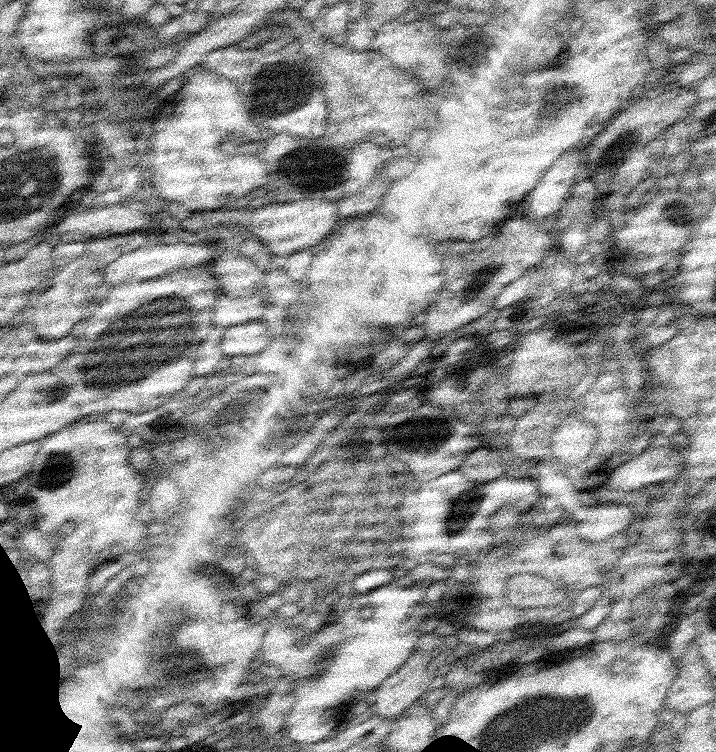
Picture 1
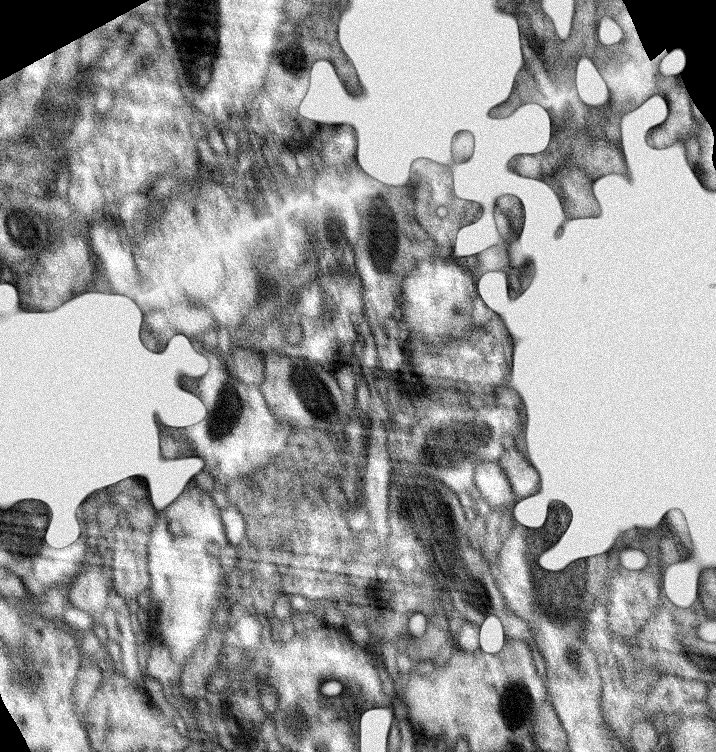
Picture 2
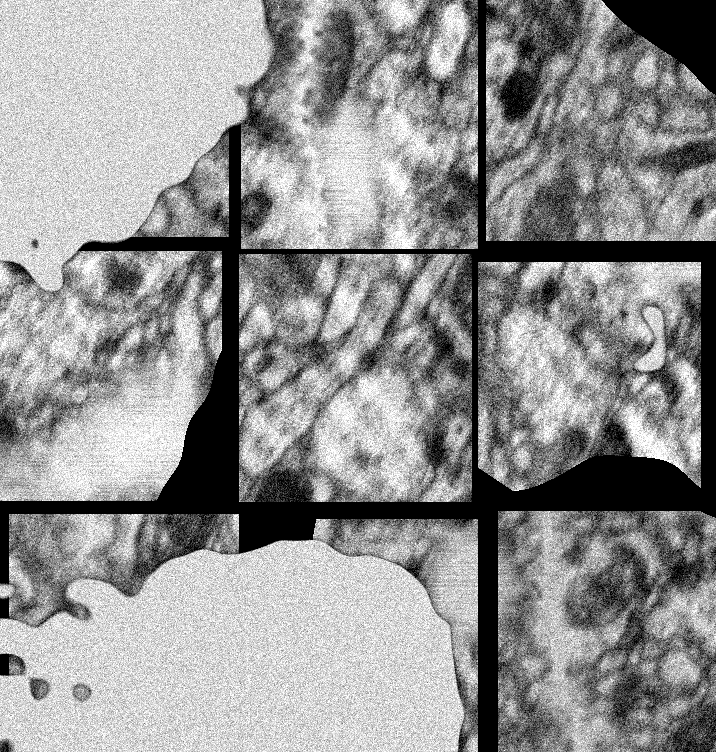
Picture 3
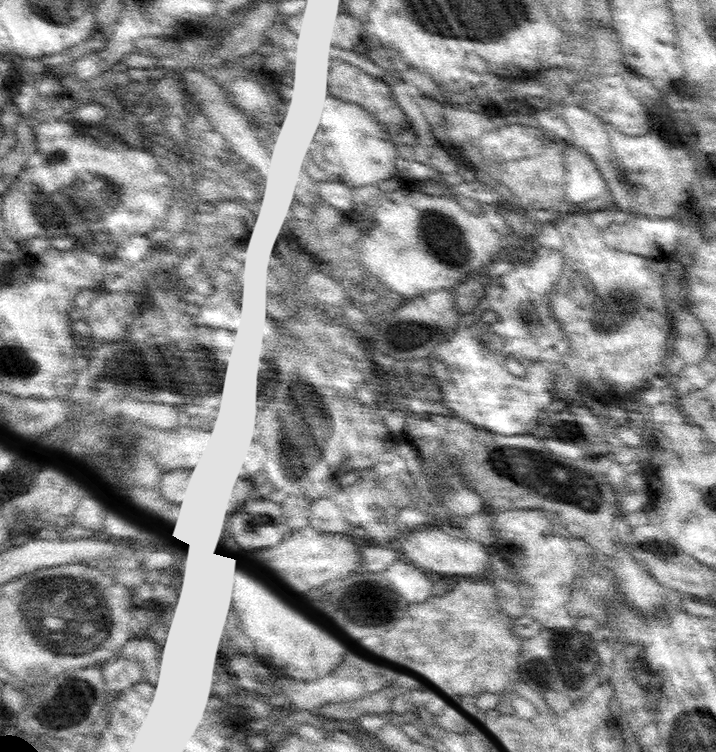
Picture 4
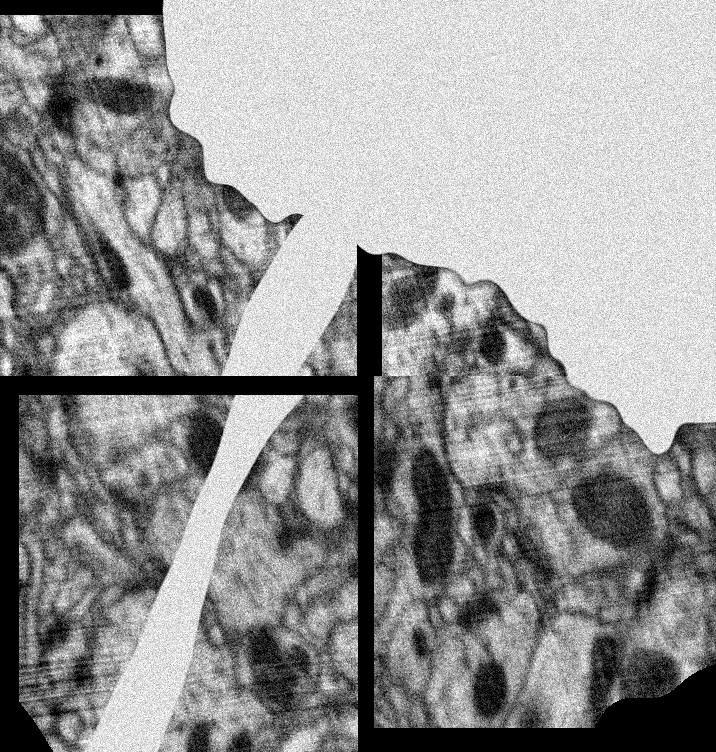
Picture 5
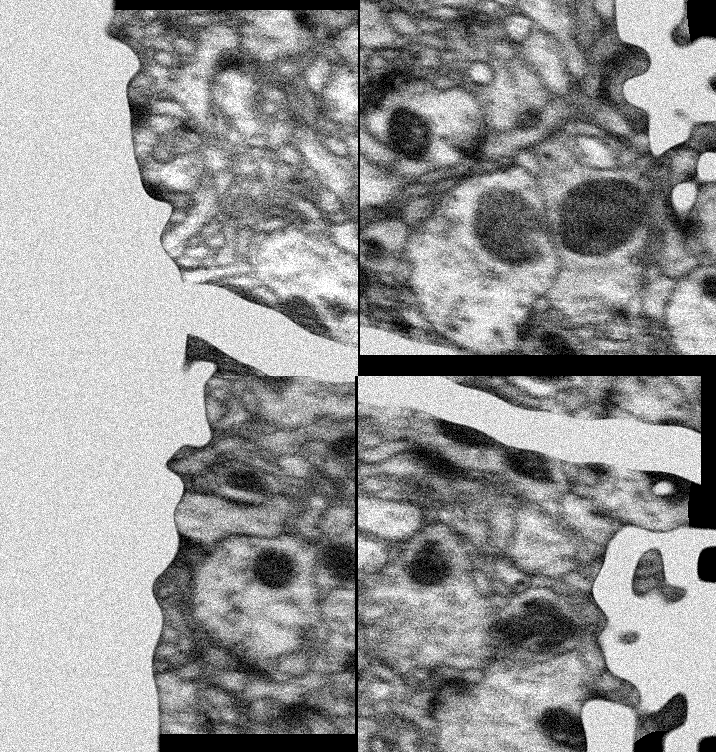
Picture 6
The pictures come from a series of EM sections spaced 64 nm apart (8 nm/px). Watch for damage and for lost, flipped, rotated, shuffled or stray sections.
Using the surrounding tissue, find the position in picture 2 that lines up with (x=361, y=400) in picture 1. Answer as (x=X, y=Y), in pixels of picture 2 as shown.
(x=371, y=410)

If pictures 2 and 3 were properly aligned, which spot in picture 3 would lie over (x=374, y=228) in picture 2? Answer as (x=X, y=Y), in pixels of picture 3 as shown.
(x=323, y=59)

